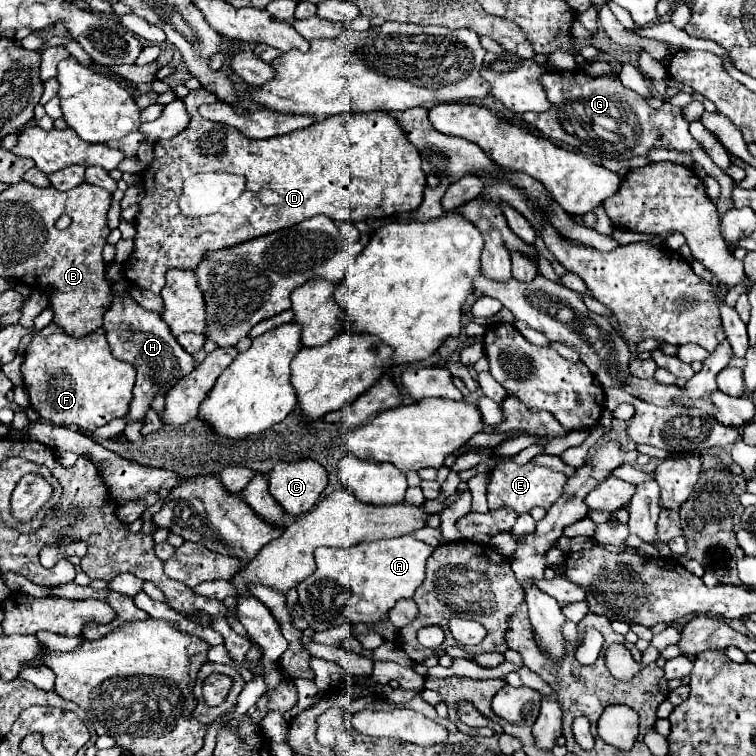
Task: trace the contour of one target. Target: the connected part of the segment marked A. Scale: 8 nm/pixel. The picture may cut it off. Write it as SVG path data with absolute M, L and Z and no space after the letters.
M413 535L357 543L349 549L315 549L317 569L297 585L305 621L313 631L325 631L345 623L377 623L401 597L413 597L425 579L425 563L431 551L435 549L417 541Z

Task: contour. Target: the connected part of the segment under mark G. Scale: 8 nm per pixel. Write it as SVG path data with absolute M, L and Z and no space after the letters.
M581 69L545 73L541 77L541 85L547 93L547 99L553 103L553 107L545 113L525 113L523 121L537 127L537 131L543 133L547 139L563 143L567 145L567 149L589 157L593 163L599 163L605 157L629 161L631 157L647 155L647 151L653 147L687 151L693 155L693 161L703 165L707 175L721 185L721 193L715 201L719 217L723 217L723 211L733 209L733 203L731 203L731 191L735 187L733 179L727 177L711 161L707 151L691 137L689 123L683 119L681 109L669 103L665 103L661 109L653 109L641 95L623 87L617 73L605 75L605 77L615 77L615 79L611 79L611 83L601 83L605 81L601 79L601 75L591 77Z

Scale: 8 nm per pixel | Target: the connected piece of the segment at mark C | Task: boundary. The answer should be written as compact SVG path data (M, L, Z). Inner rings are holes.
M311 459L277 463L269 473L269 493L291 517L311 511L325 485L327 471Z

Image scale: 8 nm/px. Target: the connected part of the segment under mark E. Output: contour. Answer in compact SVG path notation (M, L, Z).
M501 461L495 471L489 475L489 489L487 489L487 499L489 499L489 509L499 509L499 507L513 507L517 513L529 513L535 505L549 509L563 493L567 477L563 473L555 473L547 467L541 465L515 465L513 461Z

